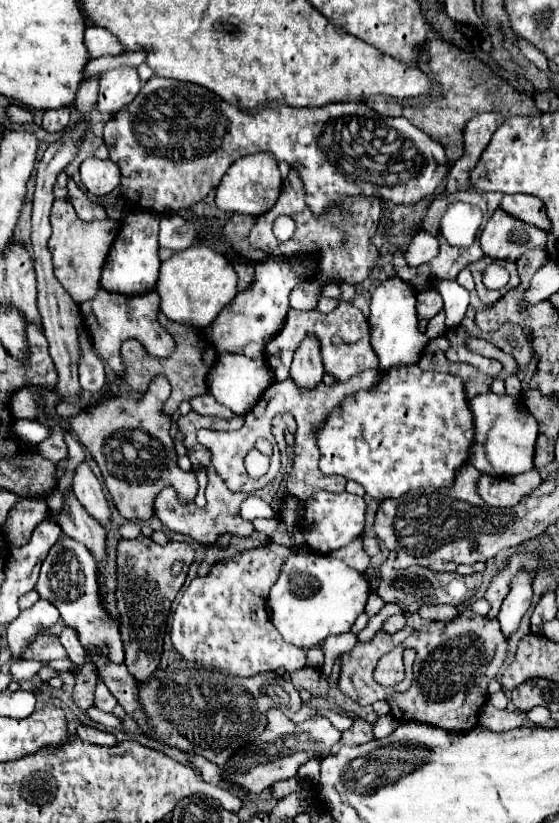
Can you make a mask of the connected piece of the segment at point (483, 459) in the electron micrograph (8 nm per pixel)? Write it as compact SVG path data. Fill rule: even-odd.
M484 393L470 399L470 411L474 417L474 445L468 463L480 473L488 475L520 475L534 469L534 443L538 437L538 423L520 403L510 395ZM476 427L488 427L484 443L476 447Z

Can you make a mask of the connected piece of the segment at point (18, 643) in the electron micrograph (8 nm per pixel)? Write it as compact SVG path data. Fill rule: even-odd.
M38 599L30 609L22 611L10 625L8 625L8 645L10 653L22 659L22 653L28 645L36 639L38 633L50 631L60 619L60 613L52 603L46 599Z

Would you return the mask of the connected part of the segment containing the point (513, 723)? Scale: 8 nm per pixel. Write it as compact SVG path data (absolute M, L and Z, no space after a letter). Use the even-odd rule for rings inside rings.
M486 703L478 717L482 727L488 727L492 731L510 731L522 725L522 715L508 709L496 709L494 705Z

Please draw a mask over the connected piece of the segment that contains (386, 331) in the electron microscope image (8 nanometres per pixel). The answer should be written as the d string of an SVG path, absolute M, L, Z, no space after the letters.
M398 277L386 279L382 285L376 287L372 293L372 303L370 303L370 341L372 349L378 355L380 367L378 371L388 371L398 365L412 365L418 363L424 345L428 343L426 335L418 331L418 319L416 319L416 291L404 283Z

